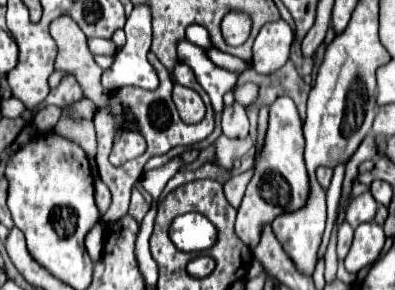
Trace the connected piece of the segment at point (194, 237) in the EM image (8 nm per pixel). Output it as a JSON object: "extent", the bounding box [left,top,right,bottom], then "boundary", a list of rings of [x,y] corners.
{"extent":[169,213,217,251],"boundary":[[[185,213],[173,219],[169,227],[169,239],[179,251],[205,251],[217,241],[217,229],[201,213]]]}

